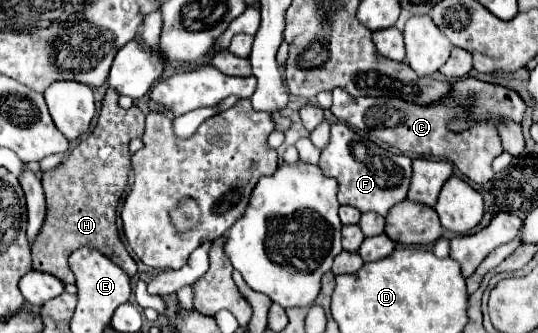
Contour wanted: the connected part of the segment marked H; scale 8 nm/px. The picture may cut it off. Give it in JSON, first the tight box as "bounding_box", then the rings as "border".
{"bounding_box":[31,89,145,283],"border":[[[107,89],[105,99],[103,99],[103,111],[99,113],[99,123],[93,129],[93,133],[87,139],[83,139],[61,165],[57,165],[51,171],[45,171],[43,177],[41,177],[43,189],[45,189],[45,199],[47,199],[47,215],[45,215],[45,223],[43,223],[39,235],[31,243],[33,269],[55,275],[61,283],[75,283],[75,281],[71,281],[71,269],[67,265],[69,255],[73,251],[77,251],[79,247],[95,247],[103,255],[107,255],[113,263],[117,263],[129,277],[137,275],[137,263],[127,253],[125,245],[121,243],[116,217],[117,203],[119,203],[119,199],[121,199],[121,195],[127,187],[127,179],[129,179],[127,175],[129,175],[129,169],[131,169],[129,141],[143,135],[143,125],[145,125],[143,111],[135,105],[131,109],[121,109],[119,103],[117,103],[115,91]]]}

